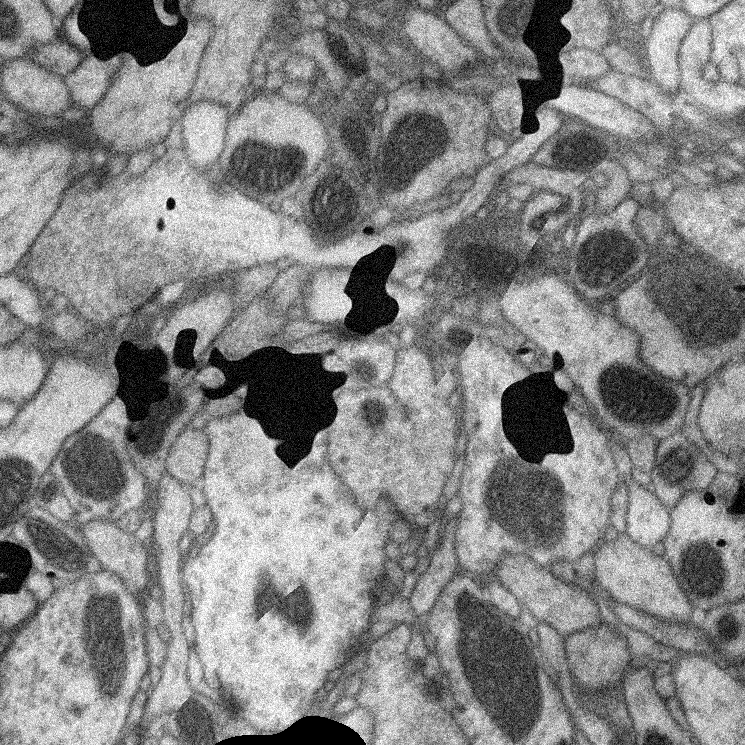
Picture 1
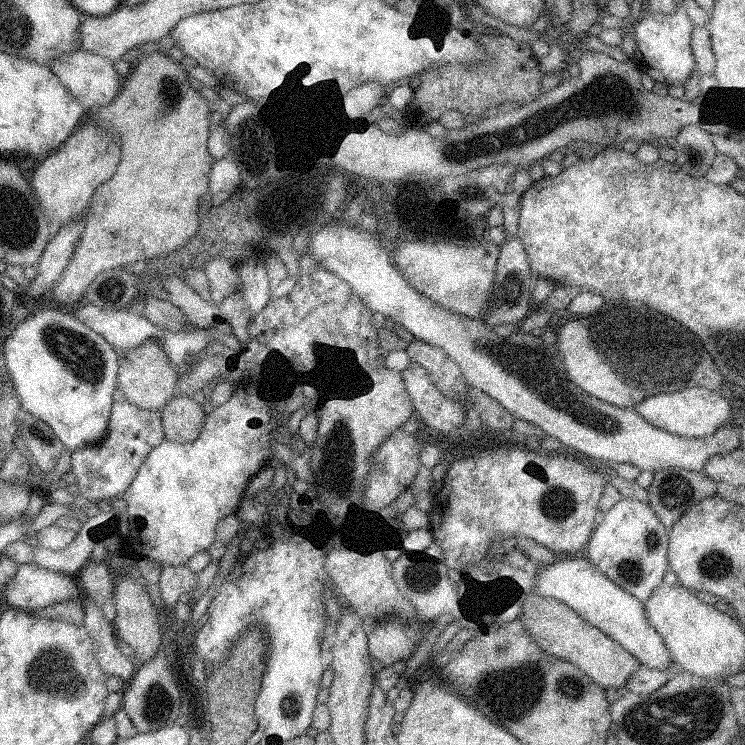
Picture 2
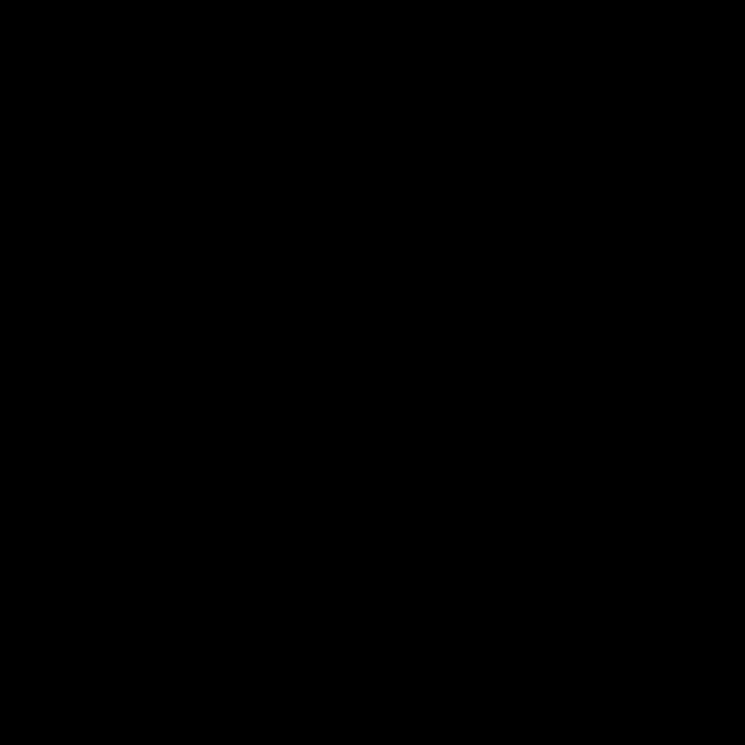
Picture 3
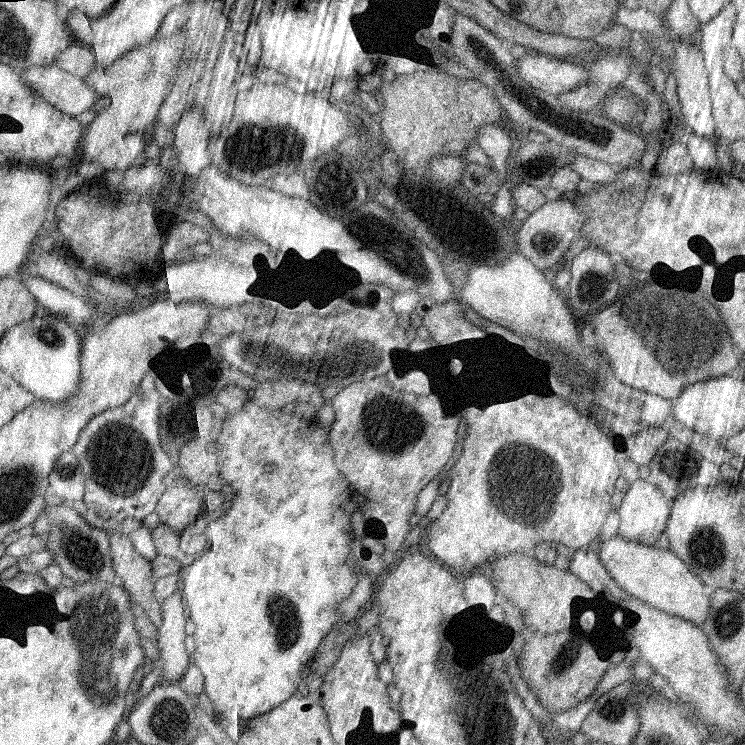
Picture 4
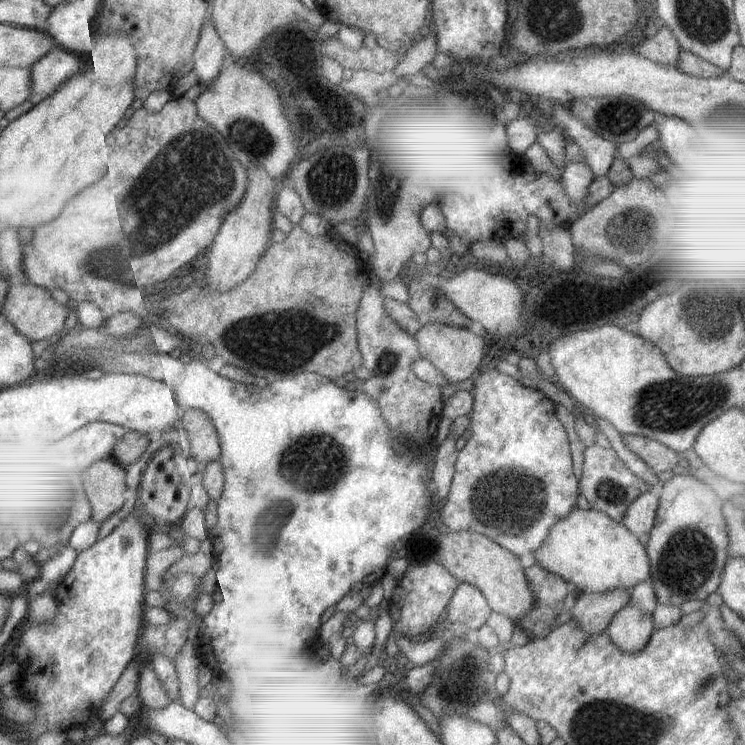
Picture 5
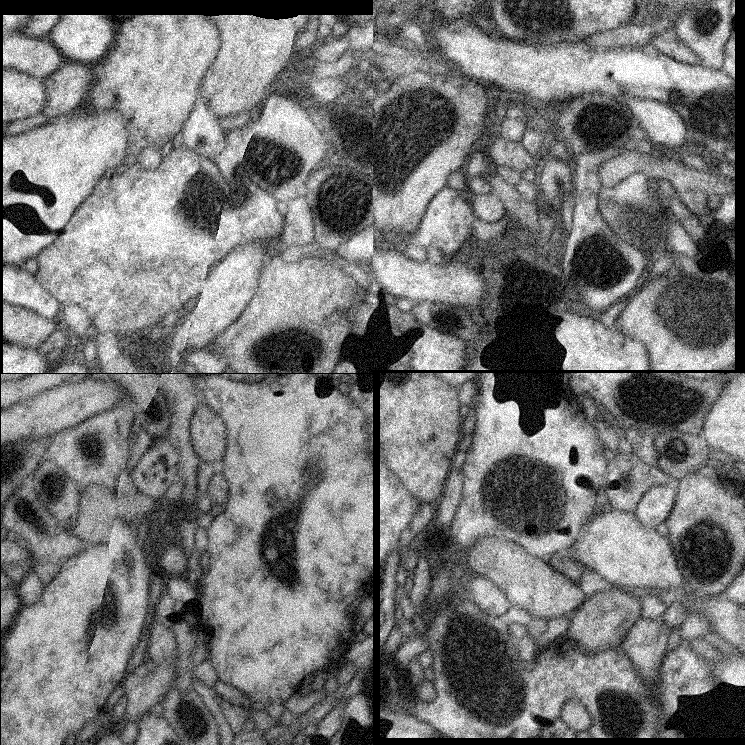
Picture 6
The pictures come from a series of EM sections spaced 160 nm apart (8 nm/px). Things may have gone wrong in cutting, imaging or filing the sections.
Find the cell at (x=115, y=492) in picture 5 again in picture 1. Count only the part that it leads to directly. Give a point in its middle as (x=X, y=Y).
(x=119, y=554)

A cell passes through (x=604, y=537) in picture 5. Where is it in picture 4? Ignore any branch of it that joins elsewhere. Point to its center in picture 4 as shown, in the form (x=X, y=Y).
(x=655, y=575)

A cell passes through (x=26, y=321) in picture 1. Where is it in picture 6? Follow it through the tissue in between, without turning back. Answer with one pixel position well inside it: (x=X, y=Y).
(x=13, y=284)

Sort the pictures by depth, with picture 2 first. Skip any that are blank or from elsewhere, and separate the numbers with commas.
2, 4, 1, 6, 5

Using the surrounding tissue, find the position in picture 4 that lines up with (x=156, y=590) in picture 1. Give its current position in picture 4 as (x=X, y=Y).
(x=159, y=584)

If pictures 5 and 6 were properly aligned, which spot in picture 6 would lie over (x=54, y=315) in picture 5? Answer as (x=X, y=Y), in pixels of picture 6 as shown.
(x=50, y=328)

